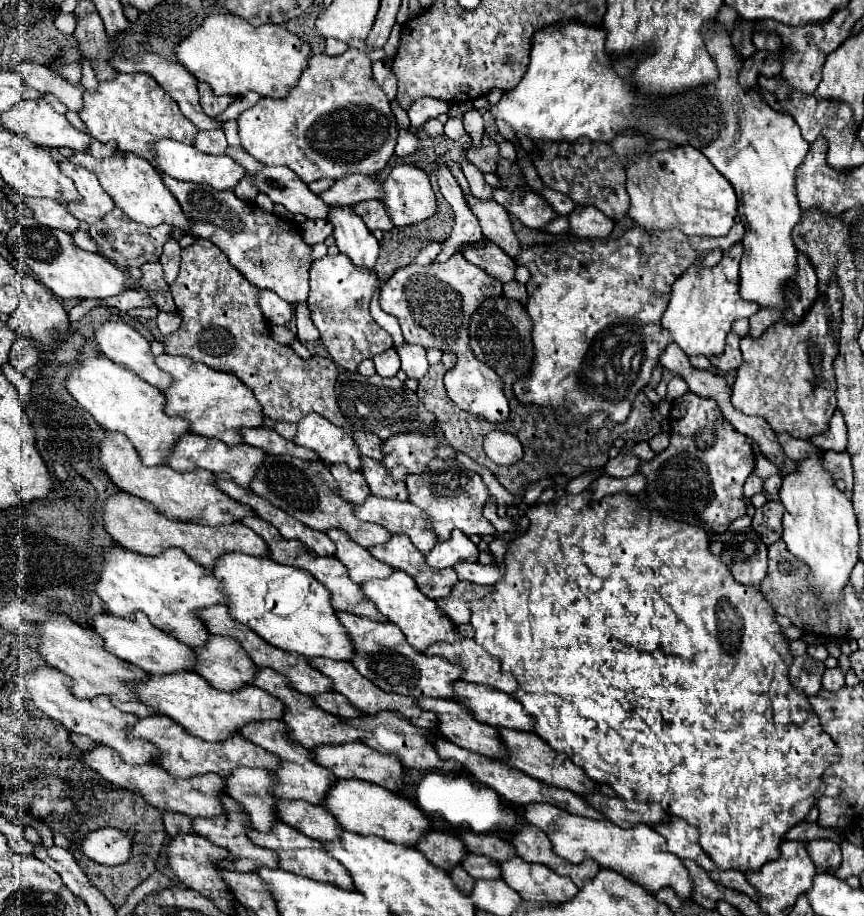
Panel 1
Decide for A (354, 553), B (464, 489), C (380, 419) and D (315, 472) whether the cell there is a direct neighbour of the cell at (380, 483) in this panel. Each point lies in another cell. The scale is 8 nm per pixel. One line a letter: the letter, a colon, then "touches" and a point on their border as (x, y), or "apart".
A: apart
B: touches (407, 490)
C: apart
D: apart

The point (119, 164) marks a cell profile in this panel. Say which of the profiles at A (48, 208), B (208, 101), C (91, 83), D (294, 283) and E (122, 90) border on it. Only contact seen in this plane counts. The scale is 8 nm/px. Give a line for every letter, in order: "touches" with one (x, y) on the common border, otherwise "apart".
A: apart
B: apart
C: apart
D: touches (177, 201)
E: touches (135, 155)

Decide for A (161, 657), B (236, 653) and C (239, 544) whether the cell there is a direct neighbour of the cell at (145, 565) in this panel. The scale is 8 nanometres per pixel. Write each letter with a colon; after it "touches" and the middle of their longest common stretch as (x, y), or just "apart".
A: touches (153, 625)
B: touches (205, 643)
C: touches (164, 551)

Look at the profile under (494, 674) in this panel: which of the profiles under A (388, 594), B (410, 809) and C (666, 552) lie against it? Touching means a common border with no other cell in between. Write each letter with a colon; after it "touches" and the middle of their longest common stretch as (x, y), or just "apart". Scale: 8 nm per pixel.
A: touches (443, 641)
B: apart
C: touches (500, 663)

